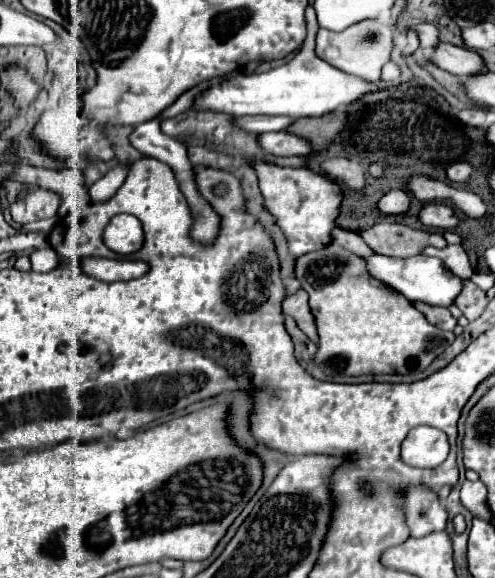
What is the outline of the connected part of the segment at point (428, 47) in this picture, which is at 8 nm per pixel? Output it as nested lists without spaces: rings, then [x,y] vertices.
[[[418,24],[418,26],[408,26],[408,30],[416,32],[420,38],[420,48],[426,52],[432,52],[432,48],[438,44],[438,30],[432,24]]]

